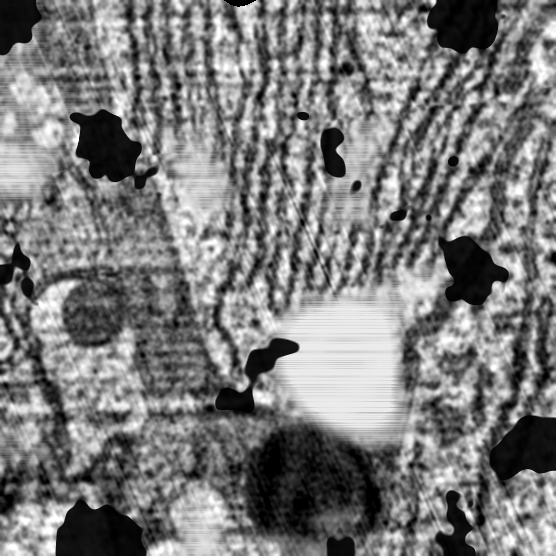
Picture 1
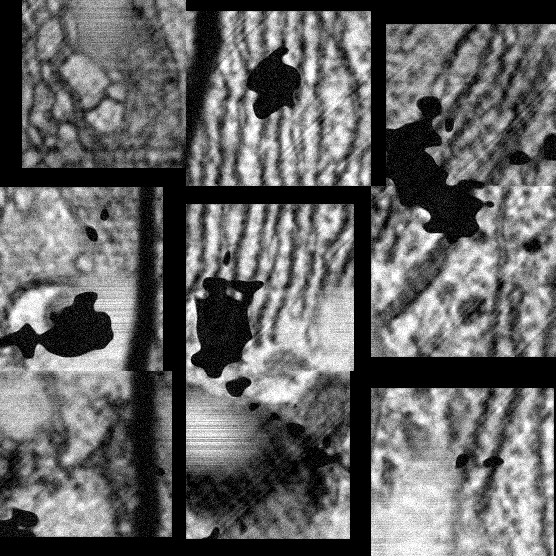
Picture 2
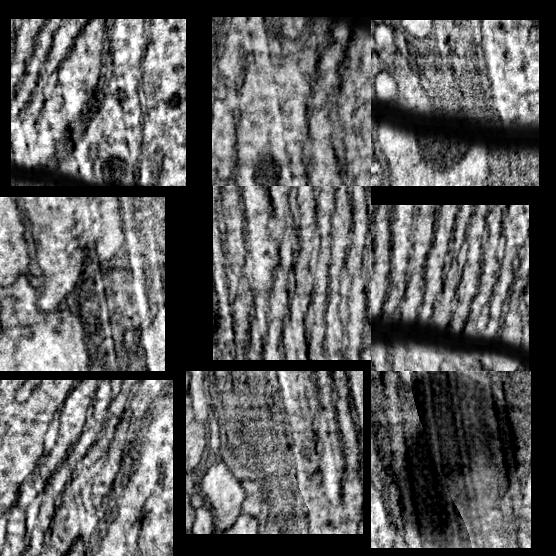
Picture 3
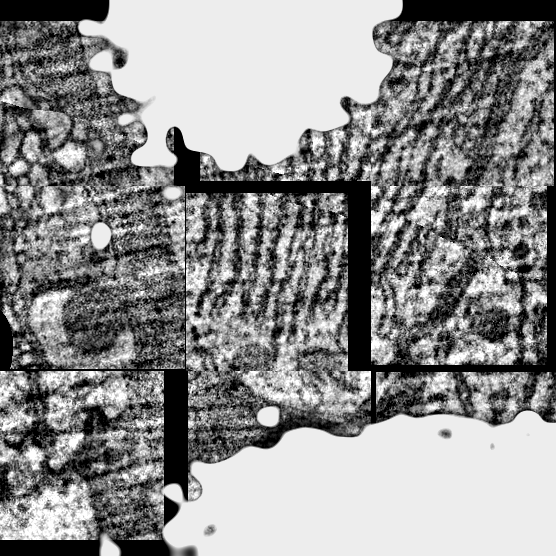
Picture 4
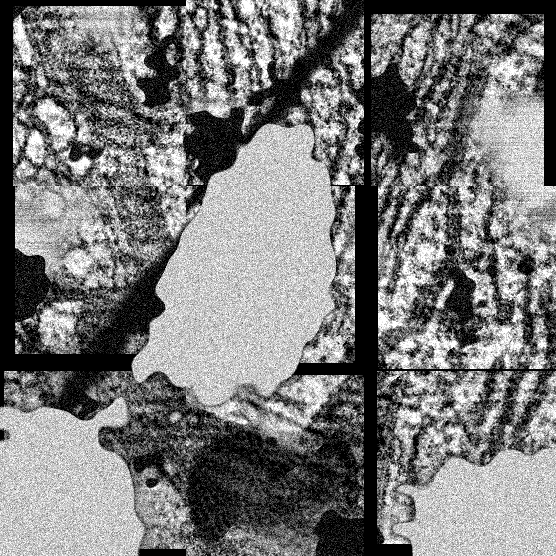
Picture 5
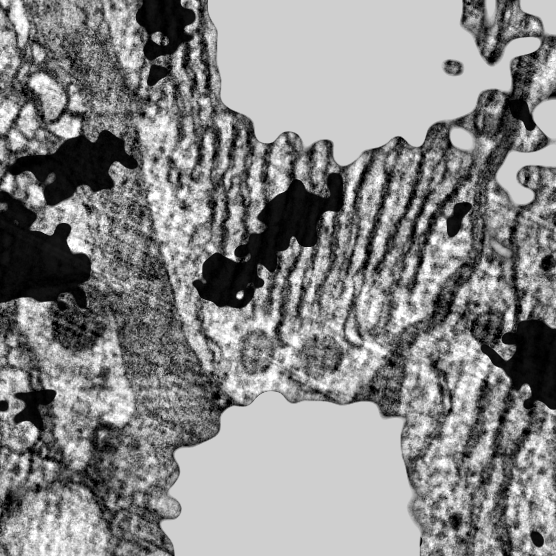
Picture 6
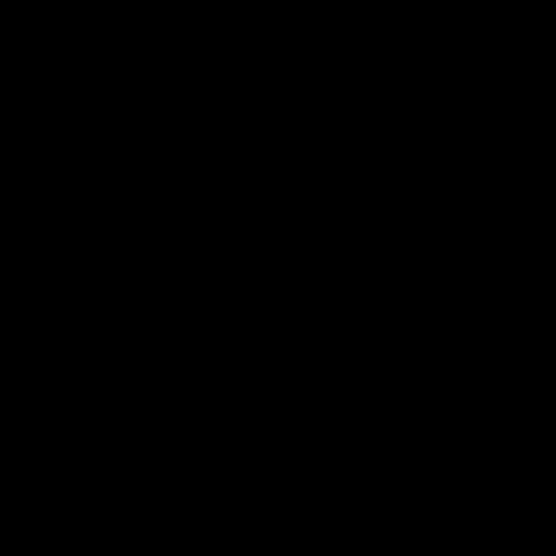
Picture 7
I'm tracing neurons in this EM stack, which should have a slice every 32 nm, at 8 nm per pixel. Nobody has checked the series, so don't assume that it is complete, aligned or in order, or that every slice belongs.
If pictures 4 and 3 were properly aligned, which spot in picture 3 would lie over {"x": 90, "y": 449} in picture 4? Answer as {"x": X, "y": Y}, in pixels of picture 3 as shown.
{"x": 84, "y": 288}

